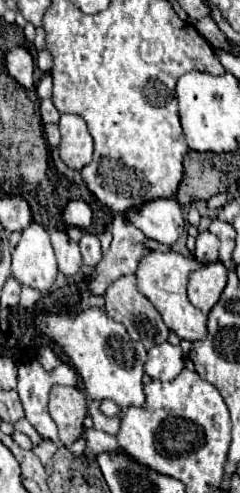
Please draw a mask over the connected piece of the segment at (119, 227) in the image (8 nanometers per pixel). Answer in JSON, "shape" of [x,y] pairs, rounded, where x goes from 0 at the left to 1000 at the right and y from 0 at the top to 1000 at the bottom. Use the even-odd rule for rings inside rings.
{"shape":[[[471,436],[463,448],[463,473],[471,473],[471,493],[446,505],[446,513],[429,513],[429,525],[413,529],[413,538],[396,538],[371,550],[371,594],[421,602],[438,598],[438,586],[463,570],[496,566],[504,558],[538,558],[563,554],[579,525],[596,517],[621,513],[621,505],[596,497],[604,493],[604,477],[563,460],[513,448],[504,436]]]}

